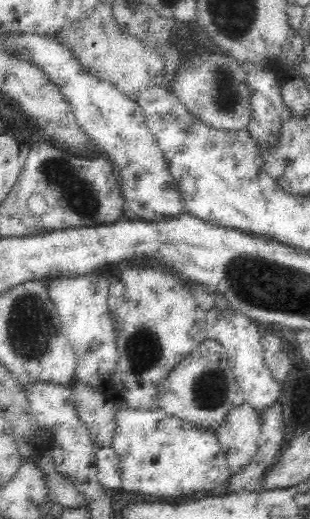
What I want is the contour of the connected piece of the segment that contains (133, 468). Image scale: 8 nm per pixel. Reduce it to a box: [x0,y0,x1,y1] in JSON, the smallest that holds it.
[111,408,230,497]

